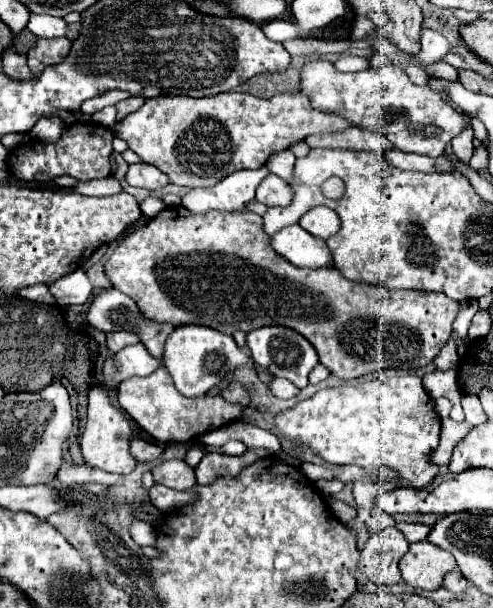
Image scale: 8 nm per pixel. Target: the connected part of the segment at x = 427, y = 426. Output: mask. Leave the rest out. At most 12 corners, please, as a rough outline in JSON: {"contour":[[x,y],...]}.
{"contour":[[415,369],[323,389],[275,417],[333,465],[433,477],[441,421]]}

